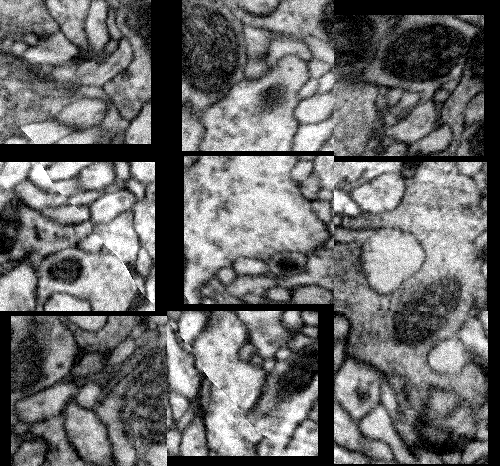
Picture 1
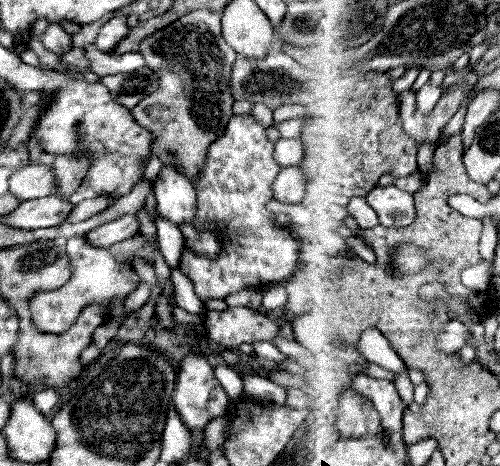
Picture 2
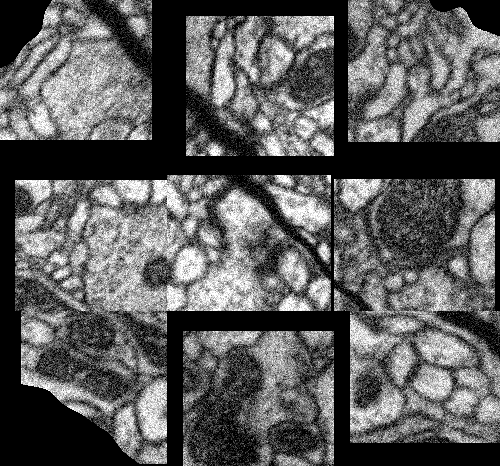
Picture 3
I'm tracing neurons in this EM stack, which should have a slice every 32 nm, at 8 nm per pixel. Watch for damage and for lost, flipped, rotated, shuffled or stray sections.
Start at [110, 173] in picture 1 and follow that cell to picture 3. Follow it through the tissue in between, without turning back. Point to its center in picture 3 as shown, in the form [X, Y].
[397, 324]

